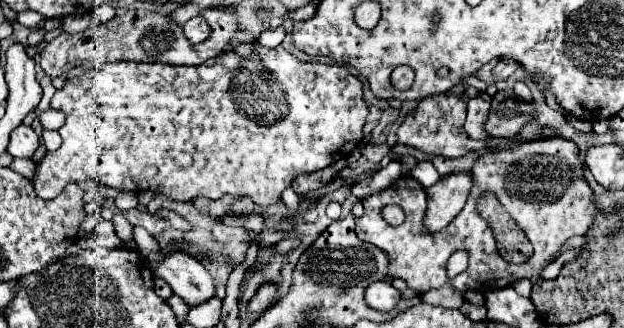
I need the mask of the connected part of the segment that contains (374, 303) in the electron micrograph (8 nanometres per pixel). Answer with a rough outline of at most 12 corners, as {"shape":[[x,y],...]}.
{"shape":[[387,281],[365,289],[365,303],[377,311],[391,311],[401,293]]}

